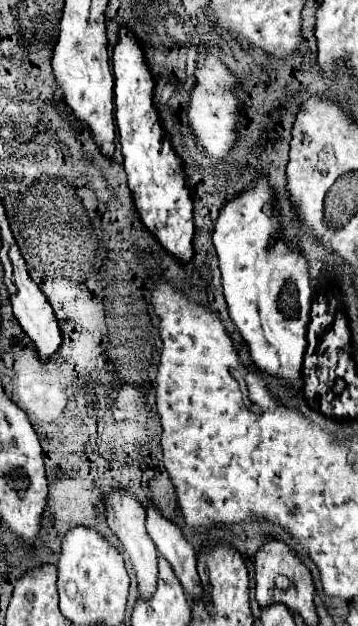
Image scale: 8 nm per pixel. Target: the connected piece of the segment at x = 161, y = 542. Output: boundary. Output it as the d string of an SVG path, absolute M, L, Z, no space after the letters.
M153 505L147 507L145 525L147 525L147 533L149 533L149 537L153 537L159 553L165 555L165 559L171 563L187 597L191 597L191 599L201 597L203 587L201 587L201 581L199 581L199 575L195 569L197 555L195 555L193 545L183 535L183 531L173 521L163 517L163 513Z

